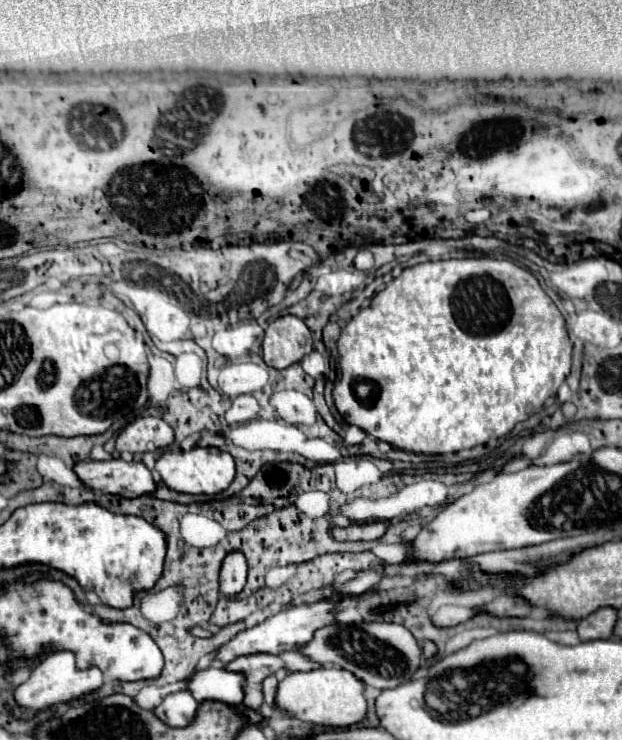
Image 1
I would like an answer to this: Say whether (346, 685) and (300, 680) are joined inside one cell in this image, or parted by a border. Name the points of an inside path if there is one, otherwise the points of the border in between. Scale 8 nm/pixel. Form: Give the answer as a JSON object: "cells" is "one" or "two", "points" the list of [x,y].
{"cells":"one","points":[[323,683]]}

